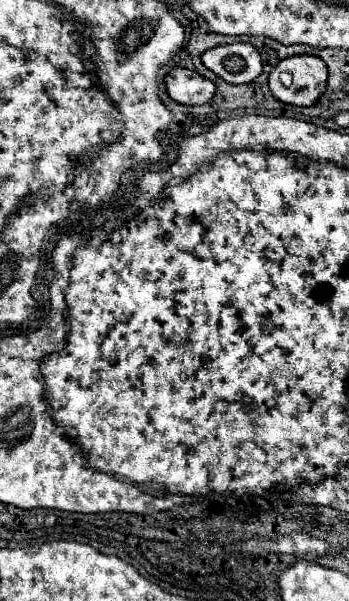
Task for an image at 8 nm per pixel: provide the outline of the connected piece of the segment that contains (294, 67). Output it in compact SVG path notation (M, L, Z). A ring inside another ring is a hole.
M317 56L281 60L269 74L273 96L285 104L313 106L327 90L327 66Z

